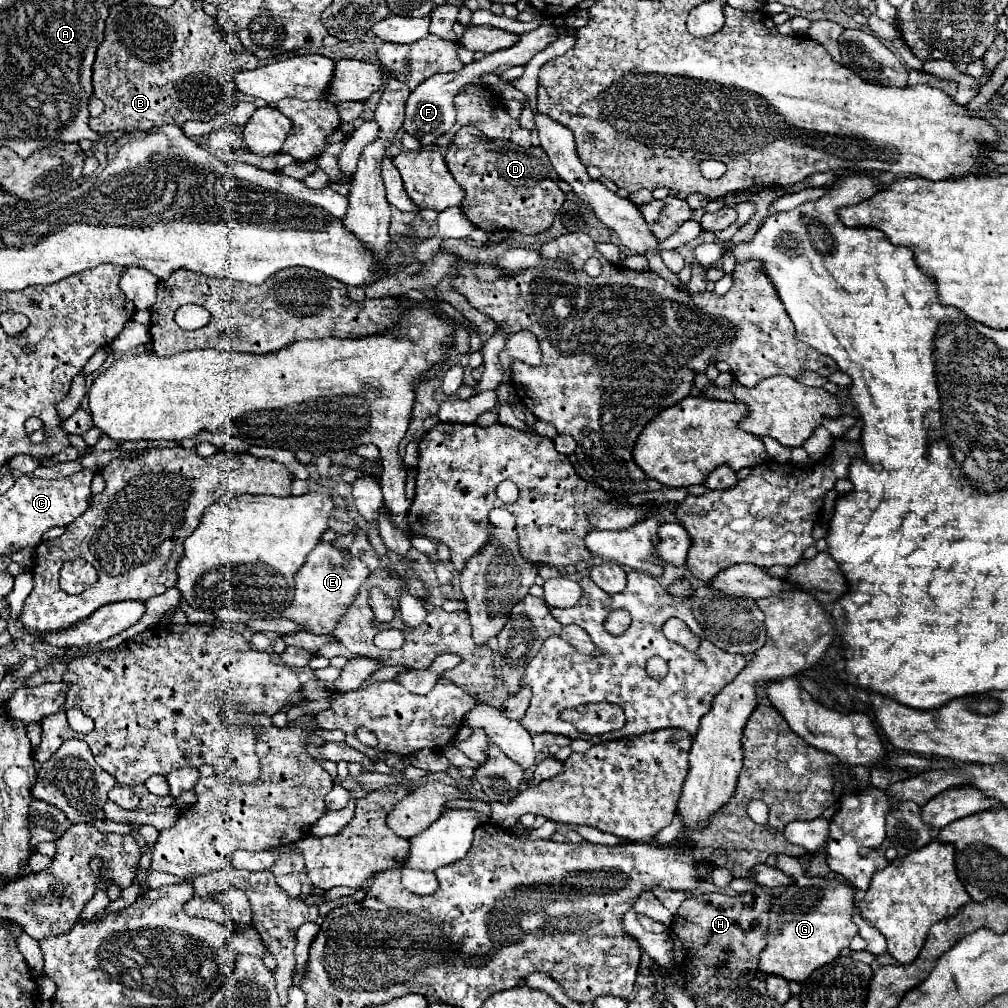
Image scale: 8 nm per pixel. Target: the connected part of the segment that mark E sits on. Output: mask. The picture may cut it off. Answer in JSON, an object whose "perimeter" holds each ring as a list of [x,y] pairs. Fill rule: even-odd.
{"perimeter":[[[318,543],[306,557],[306,563],[296,573],[296,593],[292,605],[284,611],[284,617],[298,621],[306,631],[314,635],[330,635],[336,617],[344,613],[344,605],[356,597],[356,589],[370,575],[364,561],[354,557],[350,551],[338,549],[334,543]]]}

